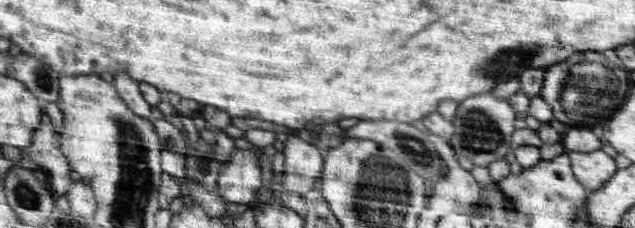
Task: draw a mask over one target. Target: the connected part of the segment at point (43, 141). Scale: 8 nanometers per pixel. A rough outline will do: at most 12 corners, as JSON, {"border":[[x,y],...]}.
{"border":[[43,118],[24,152],[65,195],[71,168],[61,151],[61,136],[51,118]]}

